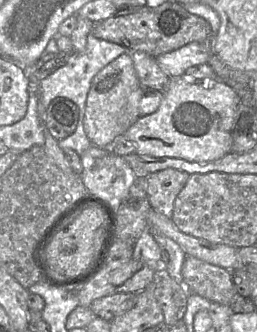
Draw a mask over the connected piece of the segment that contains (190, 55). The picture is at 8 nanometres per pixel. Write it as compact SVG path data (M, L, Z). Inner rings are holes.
M192 42L177 50L159 55L155 59L163 72L174 78L182 77L192 66L207 63L209 58L210 53L203 44Z

